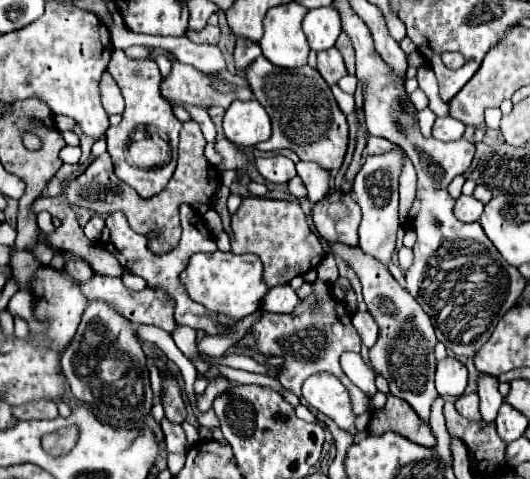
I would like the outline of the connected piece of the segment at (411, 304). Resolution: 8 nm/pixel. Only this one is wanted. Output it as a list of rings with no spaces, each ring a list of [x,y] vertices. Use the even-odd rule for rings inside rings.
[[[331,244],[331,252],[343,256],[357,272],[357,276],[361,278],[361,284],[363,284],[365,304],[379,324],[377,344],[369,350],[373,370],[389,382],[393,396],[407,400],[407,404],[411,404],[411,408],[417,412],[417,416],[421,420],[429,422],[431,406],[433,406],[435,398],[439,396],[435,390],[435,384],[433,384],[433,374],[435,374],[433,348],[435,348],[437,340],[435,340],[431,318],[409,296],[409,292],[403,290],[395,282],[395,278],[387,272],[387,268],[383,264],[379,264],[377,260],[373,260],[371,256],[363,254],[361,248],[357,248],[357,246],[351,248],[345,244]]]

